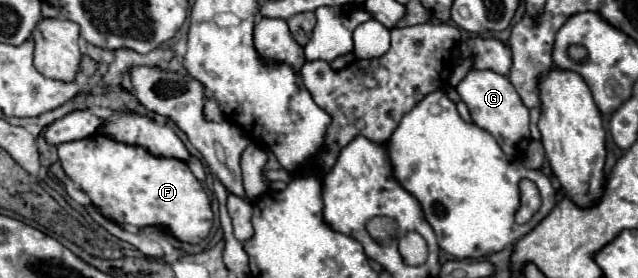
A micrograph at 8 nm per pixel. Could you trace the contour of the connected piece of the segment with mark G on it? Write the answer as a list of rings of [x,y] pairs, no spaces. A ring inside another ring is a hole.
[[[470,70],[466,78],[456,86],[460,98],[466,102],[472,122],[484,130],[488,130],[498,146],[504,150],[504,154],[510,156],[522,156],[528,142],[530,142],[530,130],[528,130],[528,108],[522,104],[522,98],[518,96],[516,88],[510,84],[510,80],[502,74],[490,72],[490,70]]]

